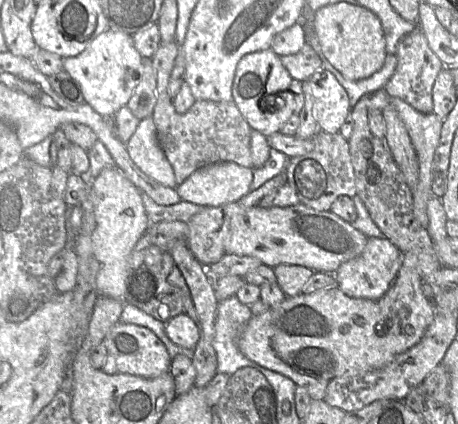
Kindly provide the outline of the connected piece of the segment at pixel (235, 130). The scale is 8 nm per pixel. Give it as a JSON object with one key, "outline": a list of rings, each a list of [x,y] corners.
{"outline":[[[176,41],[159,46],[152,57],[157,75],[157,103],[153,113],[159,144],[173,167],[177,185],[181,185],[196,170],[215,163],[234,162],[253,168],[251,154],[251,131],[246,119],[234,101],[196,101],[184,114],[176,112],[173,99],[168,93],[168,84],[175,60],[181,51]]]}

